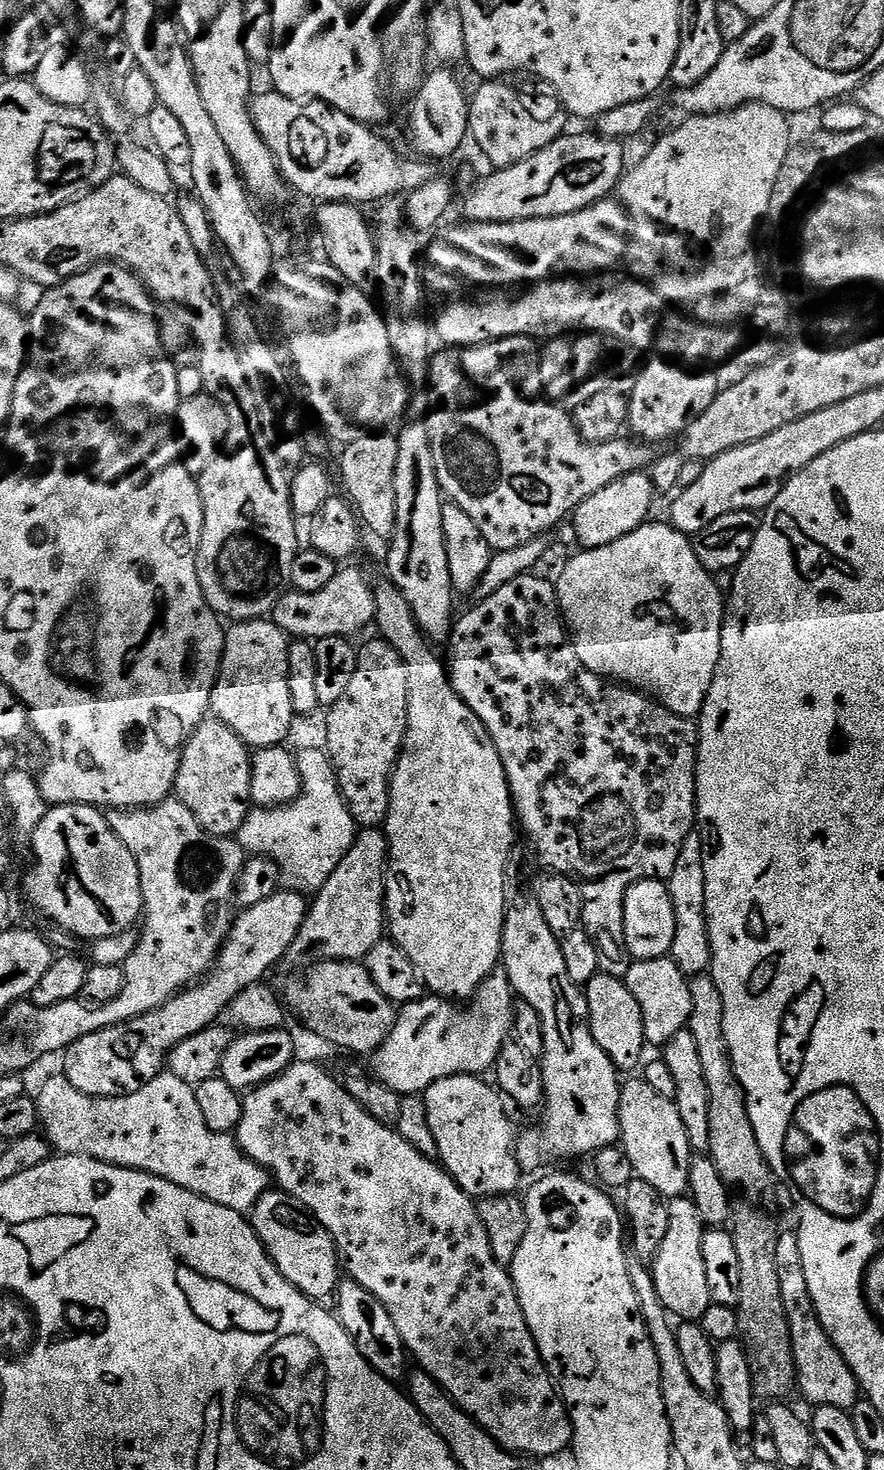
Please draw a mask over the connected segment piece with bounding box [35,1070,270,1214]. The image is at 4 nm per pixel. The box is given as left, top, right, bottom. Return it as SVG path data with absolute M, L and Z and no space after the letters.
M167 1070L155 1076L146 1086L142 1086L142 1090L138 1090L129 1096L91 1096L90 1094L82 1094L82 1090L78 1090L78 1086L74 1086L62 1074L56 1074L56 1076L50 1077L41 1086L40 1096L37 1095L35 1101L38 1106L43 1135L47 1136L48 1143L52 1145L57 1153L65 1156L89 1156L91 1160L101 1160L107 1164L117 1164L120 1168L135 1168L138 1172L149 1172L152 1176L161 1176L164 1180L171 1180L173 1184L178 1185L179 1188L186 1189L187 1192L192 1192L194 1195L206 1198L218 1206L226 1206L230 1210L241 1214L251 1213L252 1207L258 1202L258 1198L262 1198L262 1194L269 1191L270 1177L267 1170L262 1166L258 1166L240 1149L235 1135L227 1132L212 1132L210 1126L206 1126L206 1121L202 1119L202 1110L198 1107L195 1087L182 1082L182 1078L174 1078L171 1072Z

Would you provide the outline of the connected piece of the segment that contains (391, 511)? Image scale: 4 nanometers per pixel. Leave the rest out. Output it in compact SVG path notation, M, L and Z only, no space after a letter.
M362 434L356 440L349 440L343 445L344 453L340 456L340 480L344 483L343 495L347 497L356 515L359 516L361 525L368 528L376 536L391 537L396 528L398 518L398 494L394 490L394 474L398 470L398 442L396 436L388 434Z

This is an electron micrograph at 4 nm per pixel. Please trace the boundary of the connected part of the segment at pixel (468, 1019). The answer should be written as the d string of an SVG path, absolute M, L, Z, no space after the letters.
M497 966L482 982L474 999L467 1006L461 1006L451 999L435 994L425 995L422 1000L403 1005L396 1013L396 1024L392 1033L382 1042L382 1046L371 1053L371 1075L381 1080L390 1090L401 1094L422 1094L434 1082L447 1076L475 1076L484 1074L496 1063L504 1044L509 1043L516 1023L517 997L512 991L512 983L502 966Z

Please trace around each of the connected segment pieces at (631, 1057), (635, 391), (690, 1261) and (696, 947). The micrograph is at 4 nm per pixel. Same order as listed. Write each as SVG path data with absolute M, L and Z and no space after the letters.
M598 974L586 985L586 995L588 1028L594 1034L594 1042L602 1046L606 1058L610 1058L610 1062L621 1073L628 1072L631 1068L639 1069L645 1059L646 1041L642 1030L642 1010L638 1010L634 994L630 994L621 977Z
M656 362L660 364L648 364L635 377L634 387L630 393L628 405L630 406L630 414L628 415L628 428L634 430L635 435L640 438L648 438L644 436L676 436L679 437L689 426L693 420L700 417L701 412L708 409L708 404L714 402L718 391L718 384L708 380L708 376L704 372L683 372L679 368L681 365L676 362Z
M676 1198L669 1203L670 1226L666 1238L658 1250L650 1267L654 1286L662 1306L677 1321L698 1322L702 1314L711 1306L710 1285L706 1282L706 1266L702 1263L702 1238L706 1231L703 1218L698 1214L698 1206L690 1198Z
M694 830L682 842L682 854L674 862L674 870L666 877L670 890L670 902L674 902L674 946L670 959L685 974L704 974L712 967L712 947L708 937L708 919L706 918L706 870L702 858L702 838Z

